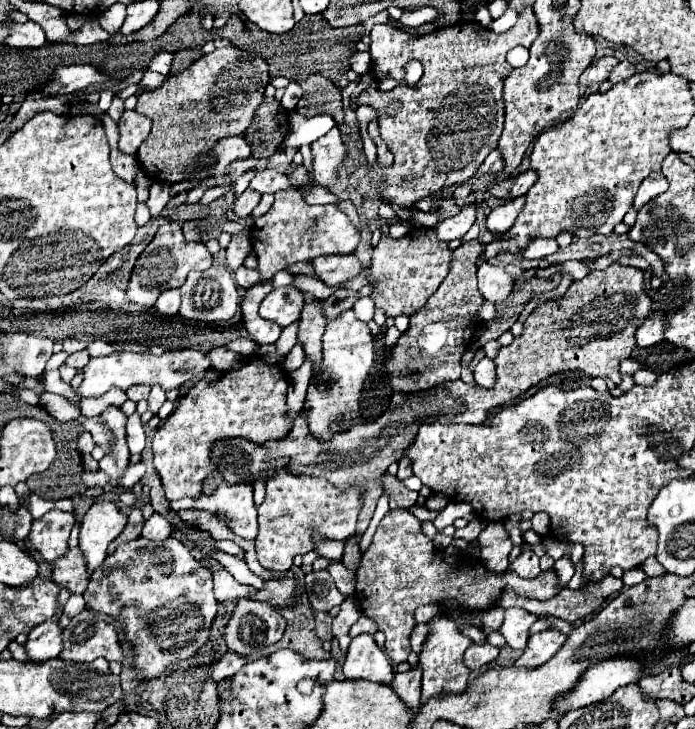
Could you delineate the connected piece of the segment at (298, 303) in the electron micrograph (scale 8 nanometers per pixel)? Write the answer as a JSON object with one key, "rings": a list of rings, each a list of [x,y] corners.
{"rings":[[[280,286],[274,288],[264,298],[264,302],[260,304],[260,316],[284,328],[298,320],[298,312],[302,312],[302,304],[304,304],[304,294],[296,286]]]}

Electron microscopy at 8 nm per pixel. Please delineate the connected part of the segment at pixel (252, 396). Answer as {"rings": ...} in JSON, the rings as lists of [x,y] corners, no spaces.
{"rings":[[[252,356],[244,366],[238,370],[224,372],[216,382],[208,382],[202,378],[190,392],[178,400],[178,408],[170,414],[164,424],[156,430],[152,448],[154,448],[154,466],[162,478],[164,492],[168,500],[180,500],[186,496],[200,496],[204,478],[216,470],[210,462],[210,450],[218,440],[228,438],[248,438],[256,444],[264,444],[266,440],[284,438],[286,432],[286,388],[288,388],[288,374],[278,366],[268,366],[262,356]]]}

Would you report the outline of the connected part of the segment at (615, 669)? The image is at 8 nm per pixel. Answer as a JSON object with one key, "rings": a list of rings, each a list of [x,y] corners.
{"rings":[[[612,658],[594,664],[580,678],[574,692],[568,692],[566,696],[556,700],[556,710],[568,712],[592,702],[600,702],[608,698],[616,688],[638,682],[642,676],[642,668],[644,664],[636,658]]]}

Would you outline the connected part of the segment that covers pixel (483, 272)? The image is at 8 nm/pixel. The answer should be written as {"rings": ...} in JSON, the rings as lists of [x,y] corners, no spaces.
{"rings":[[[484,262],[478,268],[478,286],[488,302],[500,304],[510,296],[514,288],[514,278],[504,268]]]}

